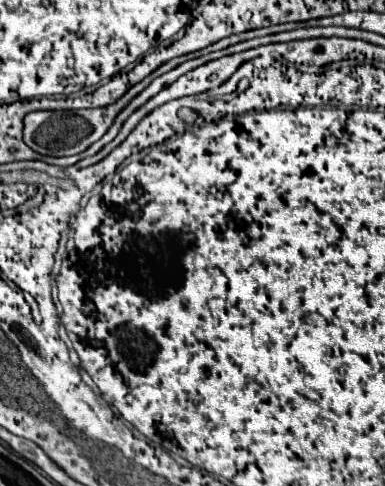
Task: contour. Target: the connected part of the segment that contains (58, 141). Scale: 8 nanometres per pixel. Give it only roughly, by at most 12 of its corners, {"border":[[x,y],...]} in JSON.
{"border":[[134,99],[104,109],[34,111],[24,143],[40,155],[78,155]]}

